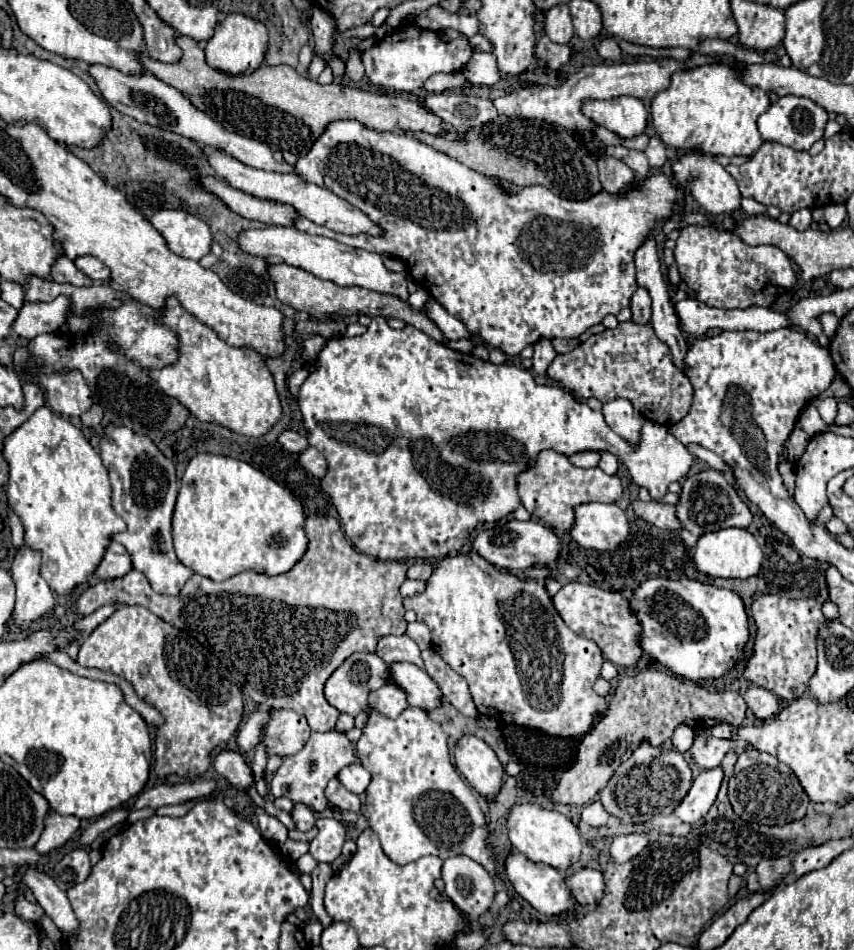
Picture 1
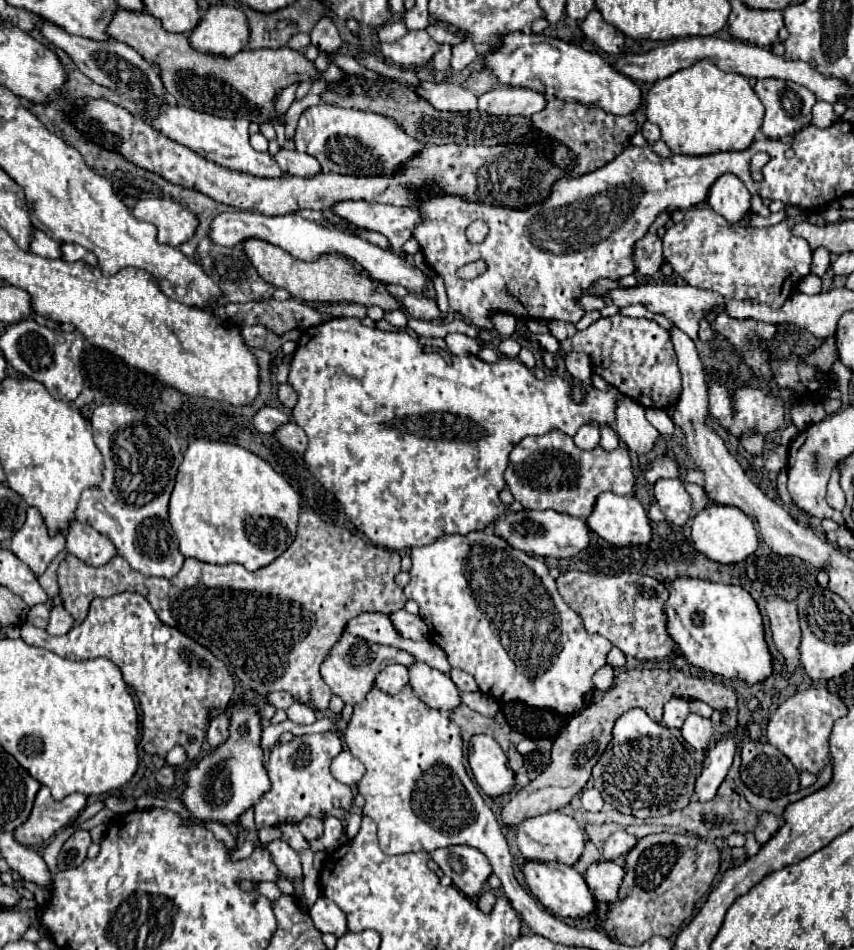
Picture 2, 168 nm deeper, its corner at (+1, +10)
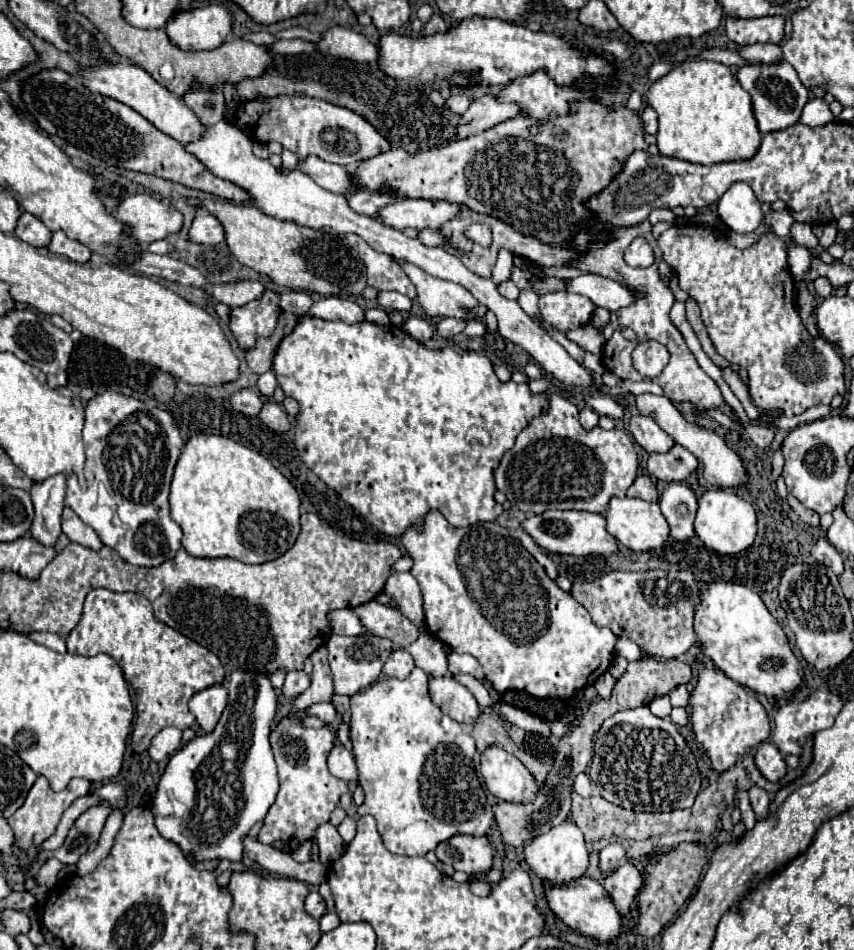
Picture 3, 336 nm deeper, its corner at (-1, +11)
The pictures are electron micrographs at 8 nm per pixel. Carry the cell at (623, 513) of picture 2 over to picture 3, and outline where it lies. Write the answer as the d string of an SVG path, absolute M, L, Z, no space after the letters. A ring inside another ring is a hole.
M628 496L612 498L608 510L604 512L604 518L606 518L606 530L620 544L628 546L634 552L662 548L662 544L668 540L668 524L656 502L644 502L640 498L628 498Z

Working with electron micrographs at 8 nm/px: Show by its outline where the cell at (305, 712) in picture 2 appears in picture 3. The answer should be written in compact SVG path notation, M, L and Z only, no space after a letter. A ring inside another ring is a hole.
M322 702L322 704L312 704L312 706L306 710L306 714L308 714L308 716L318 716L318 718L324 720L326 724L330 724L330 722L334 722L334 718L336 718L336 708L334 708L332 704Z

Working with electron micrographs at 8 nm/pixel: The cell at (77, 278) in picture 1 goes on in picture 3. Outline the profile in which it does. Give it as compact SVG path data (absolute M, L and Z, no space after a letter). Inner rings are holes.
M24 212L18 220L18 226L14 230L14 236L18 236L20 240L24 240L26 244L30 246L36 246L36 248L46 248L50 244L50 238L52 238L52 232L32 214Z

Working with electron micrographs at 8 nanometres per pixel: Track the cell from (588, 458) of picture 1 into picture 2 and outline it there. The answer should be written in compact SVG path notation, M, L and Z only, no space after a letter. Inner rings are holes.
M582 425L576 435L574 435L574 443L580 447L580 449L594 449L600 441L600 427L598 425Z

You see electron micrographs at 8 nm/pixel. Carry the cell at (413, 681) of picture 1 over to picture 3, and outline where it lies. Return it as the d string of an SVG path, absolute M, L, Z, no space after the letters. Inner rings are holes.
M442 676L442 678L428 678L428 690L432 702L446 712L452 720L460 724L474 724L474 720L480 714L478 702L474 700L472 692L464 688L460 682L456 682L452 676Z

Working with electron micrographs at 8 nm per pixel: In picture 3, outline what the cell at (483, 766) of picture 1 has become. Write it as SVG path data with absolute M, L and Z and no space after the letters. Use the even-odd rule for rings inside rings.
M488 746L480 754L480 772L490 794L500 800L530 802L538 792L538 784L534 782L532 774L504 748Z

